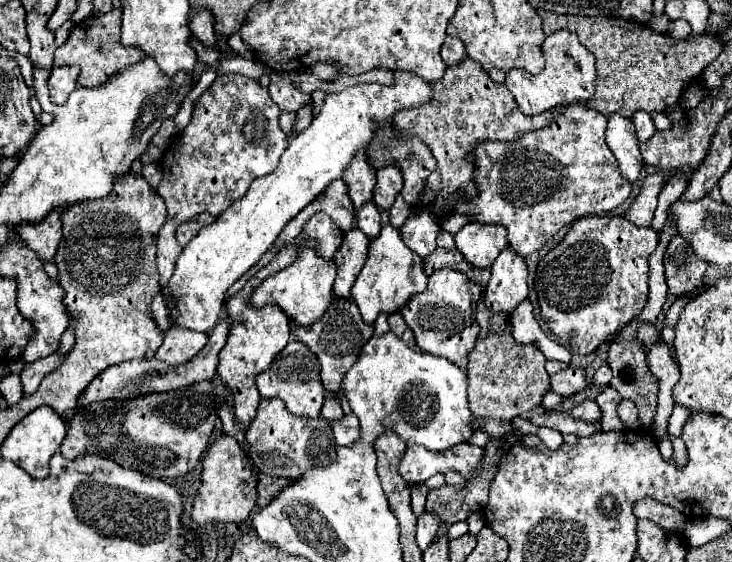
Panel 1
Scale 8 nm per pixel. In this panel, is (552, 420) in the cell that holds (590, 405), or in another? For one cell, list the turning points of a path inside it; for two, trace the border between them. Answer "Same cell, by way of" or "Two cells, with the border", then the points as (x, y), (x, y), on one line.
Two cells, with the border (567, 413), (570, 416), (573, 416), (575, 419), (584, 420), (584, 422), (599, 422)

